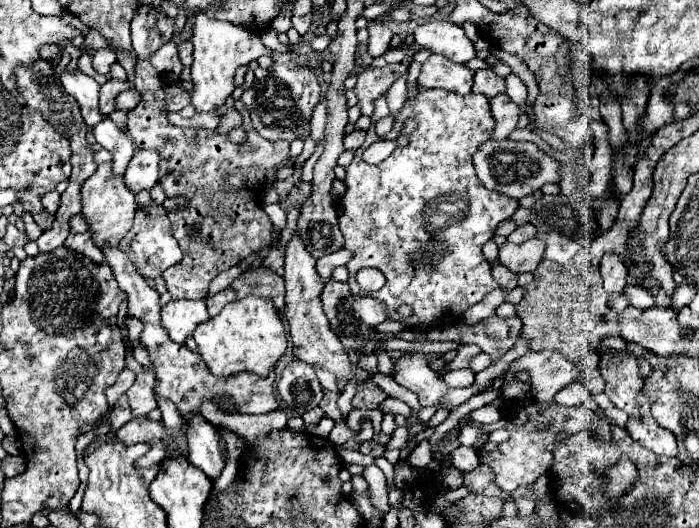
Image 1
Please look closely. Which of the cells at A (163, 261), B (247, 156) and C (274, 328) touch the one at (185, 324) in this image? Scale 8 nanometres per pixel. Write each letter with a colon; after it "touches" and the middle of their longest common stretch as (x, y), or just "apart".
A: apart
B: touches (188, 299)
C: touches (199, 323)

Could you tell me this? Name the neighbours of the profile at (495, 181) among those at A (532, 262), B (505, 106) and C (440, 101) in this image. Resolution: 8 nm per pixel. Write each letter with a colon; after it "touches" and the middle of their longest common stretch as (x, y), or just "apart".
A: apart
B: touches (499, 140)
C: touches (479, 179)

